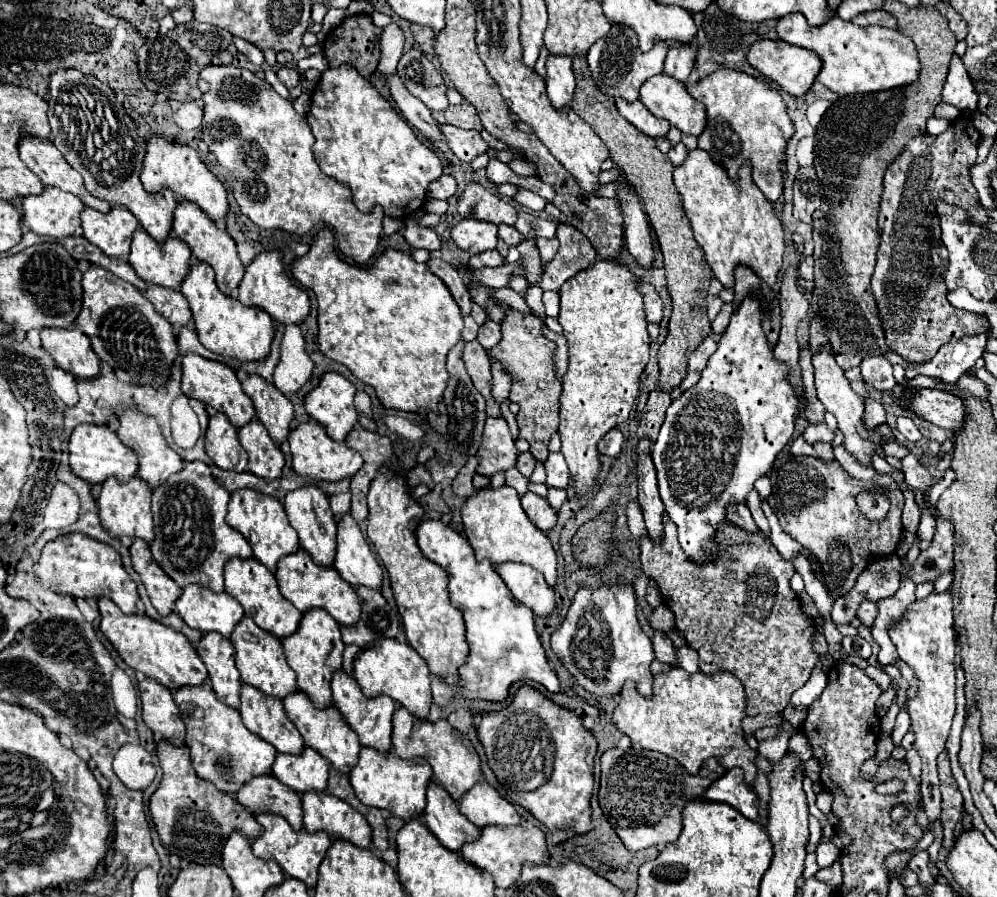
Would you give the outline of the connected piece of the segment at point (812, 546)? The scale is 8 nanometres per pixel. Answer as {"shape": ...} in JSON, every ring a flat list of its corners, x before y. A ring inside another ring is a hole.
{"shape":[[780,455,770,471,772,495,768,499,770,507,776,511,782,529,798,541,820,565,820,581,824,583,828,595,832,599,840,599,856,585,860,571,868,565,870,559,892,555,898,547,902,527,902,507,904,495,896,481,884,479,880,487,884,487,890,499,888,517,880,523,868,521,862,517,856,505,856,495,866,487,874,491,872,481,852,479,840,463,822,463,816,457,794,457]]}

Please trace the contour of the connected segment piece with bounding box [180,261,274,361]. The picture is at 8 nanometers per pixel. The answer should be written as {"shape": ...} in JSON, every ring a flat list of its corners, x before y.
{"shape":[[194,261,188,269,188,275,184,277,180,285,182,295,188,299,198,339,204,347,208,347,214,353,236,357,240,361,258,361,264,359,270,351,270,343,274,337,274,325,272,317,260,307,248,307,240,303,238,299,224,295,214,279,214,271,204,261]]}

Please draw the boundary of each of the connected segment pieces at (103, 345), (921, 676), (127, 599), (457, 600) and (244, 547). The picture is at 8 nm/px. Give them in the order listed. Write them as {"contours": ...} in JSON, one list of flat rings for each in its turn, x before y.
{"contours":[[[92,265,82,273,84,303,76,319,80,331,84,331,96,355,110,363,112,369,122,369,132,377,134,385,160,387,170,375,170,365,178,355,176,337,172,325,164,315,156,313,152,303,130,283,112,275,104,267]],[[932,593,926,599,916,599,914,603,908,605,904,617,890,629,890,639,896,645,896,651,900,655,900,659,904,663,908,663,916,677,918,677,918,695,908,703,908,711,910,711,910,721,912,721,912,733,916,735,914,741,914,749,920,753,922,757,922,803,928,815,928,833,922,837,920,847,914,851,918,853,920,849,928,849,930,843,934,841,934,821,940,819,940,791,938,791,938,771,936,771,936,757,944,751,946,747,946,739,950,733,950,725,954,719,954,711,956,711,956,701,954,701,954,689,956,689,956,667,954,667,954,657,956,657,956,639,954,639,954,627,952,627,954,619,952,619,952,599,946,593]],[[68,533,54,541,48,541,40,553,40,559,36,561,36,575,40,575,40,581,46,587,52,587,54,591,60,591,70,597,110,597,124,613,136,611,136,583,128,575,128,571,122,565,120,553,108,545,100,543,98,539,92,539,82,533]],[[422,519,416,527,416,539,422,553,440,563,448,575,450,601,462,611,466,621,466,639,470,655,458,669,464,699,502,701,514,681,530,679,542,683,550,693,558,691,558,677,550,669,538,633,534,629,534,615,522,603,516,603,504,579,494,571,492,563,478,563,470,543,440,519]],[[188,461,182,471,170,475,152,493,152,557,172,579,176,579,180,587,186,587,188,583,200,583,212,591,222,591,224,563,232,557,252,555,252,547,244,535,224,521,228,499,230,493,212,477,210,467,202,461]]]}

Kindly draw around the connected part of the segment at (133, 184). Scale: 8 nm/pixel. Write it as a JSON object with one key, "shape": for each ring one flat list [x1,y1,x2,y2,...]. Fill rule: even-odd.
{"shape":[[58,69,50,77,48,121,52,127,52,143,84,177,86,189,110,205,126,205,144,231,156,241,164,241,170,233,172,211,178,201,166,187,158,193,148,193,144,189,140,181,144,141,138,137,136,125,116,99,116,93,92,75,84,75,76,69]]}

